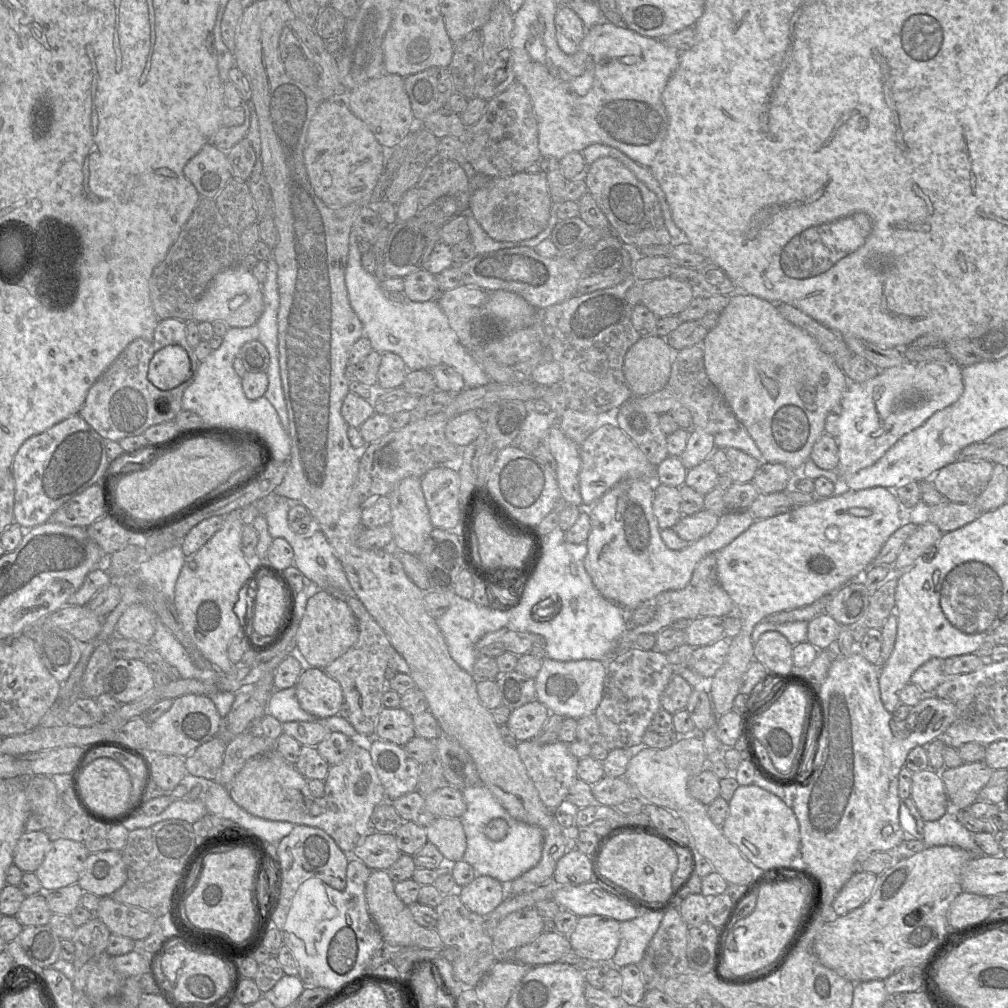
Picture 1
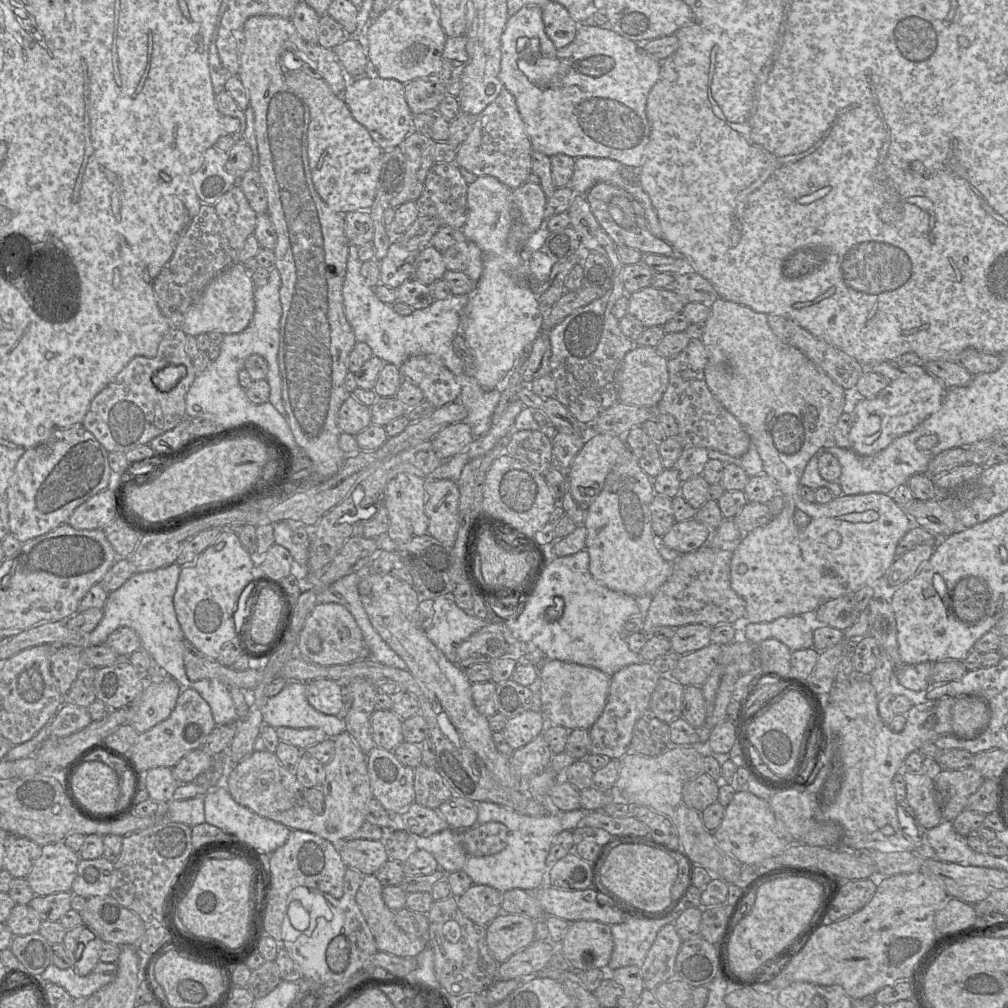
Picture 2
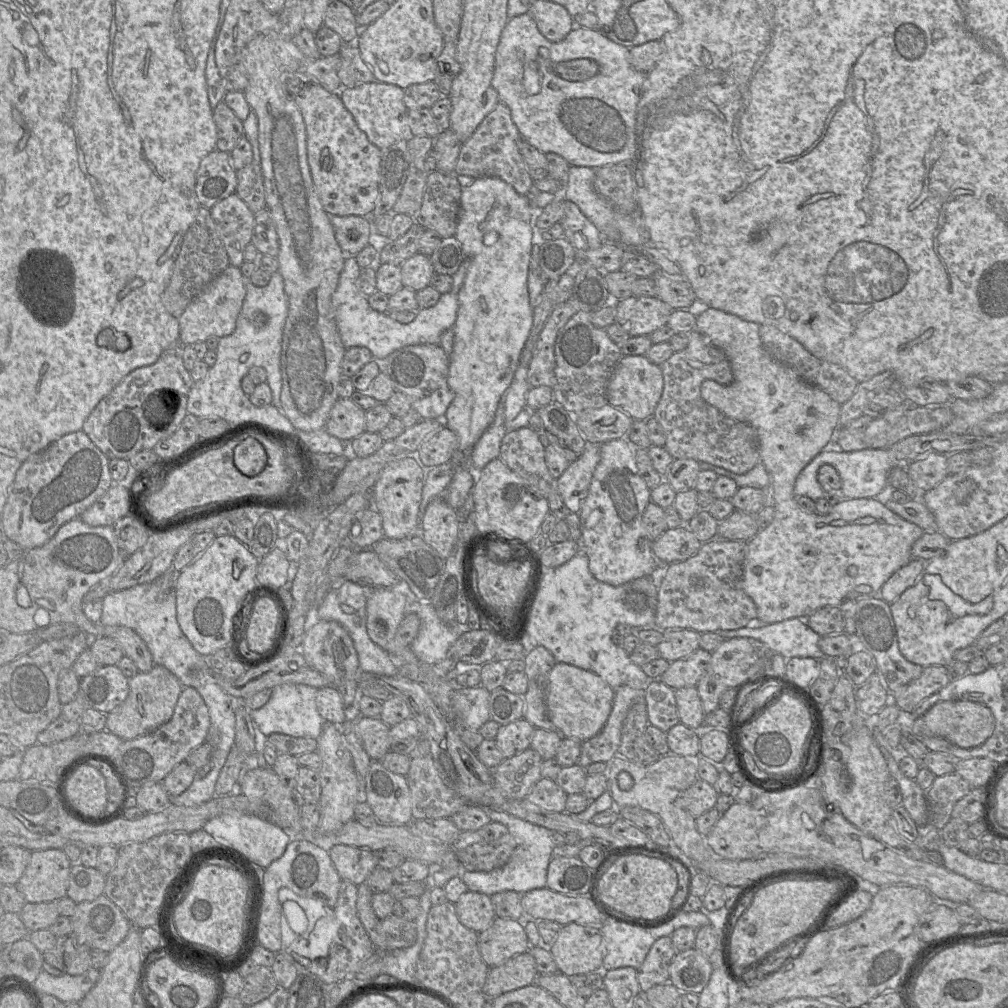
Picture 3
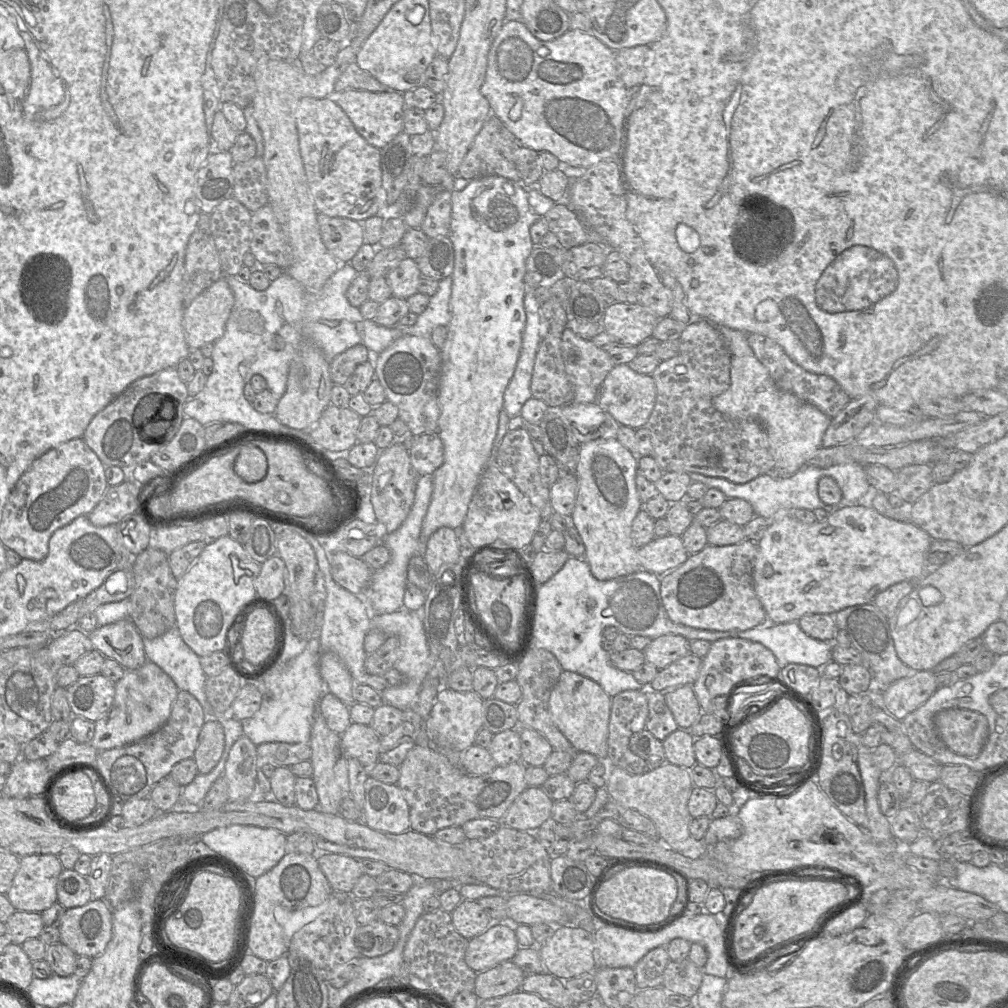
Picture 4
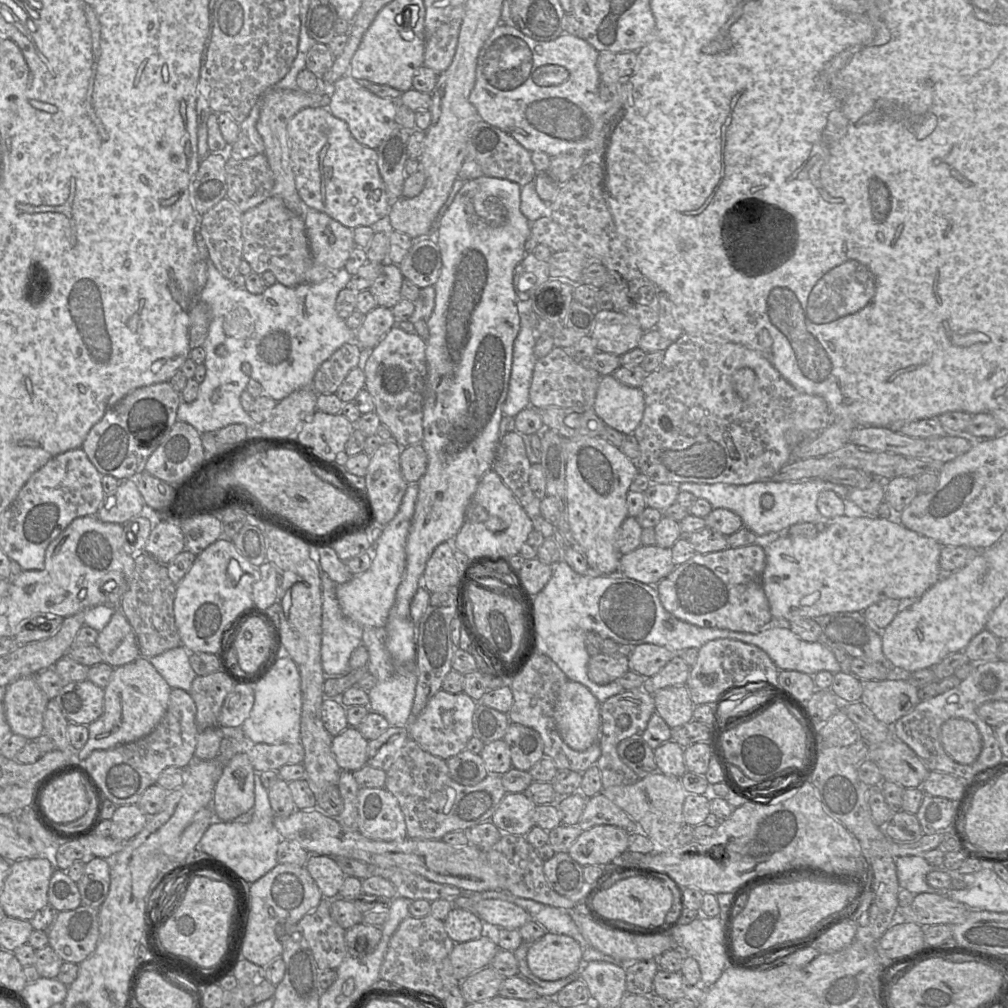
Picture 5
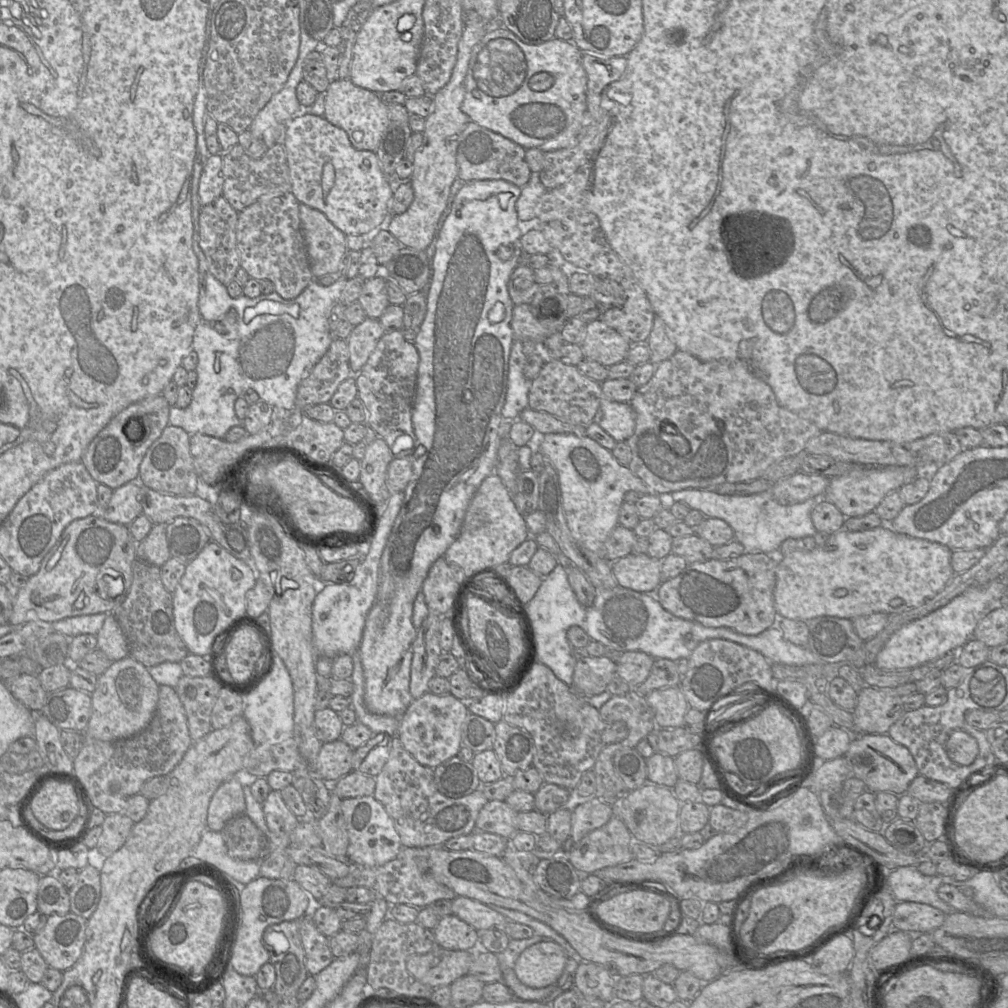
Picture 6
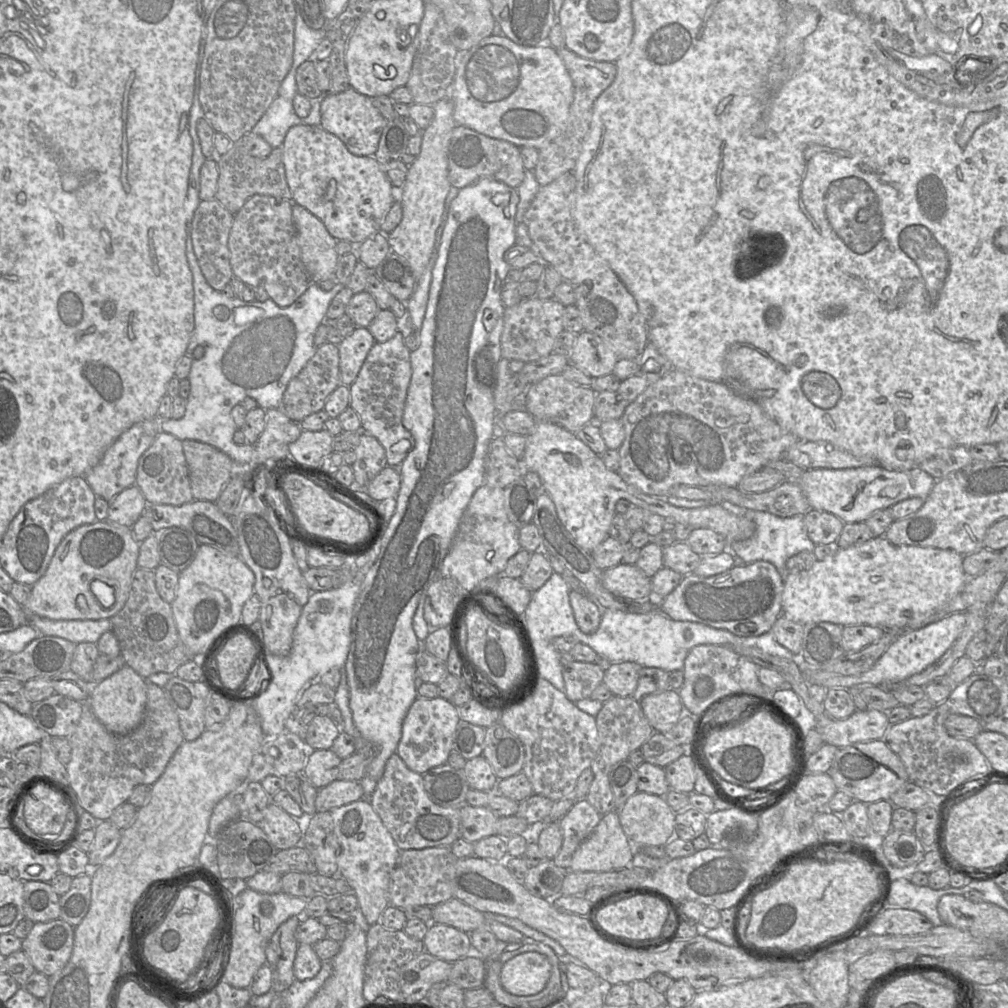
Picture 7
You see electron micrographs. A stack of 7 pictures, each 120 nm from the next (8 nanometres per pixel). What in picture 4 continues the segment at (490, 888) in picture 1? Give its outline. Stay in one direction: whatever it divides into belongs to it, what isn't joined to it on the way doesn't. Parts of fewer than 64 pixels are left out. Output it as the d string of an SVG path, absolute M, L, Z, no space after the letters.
M462 899L451 913L457 932L466 939L472 939L492 926L492 918L475 900Z

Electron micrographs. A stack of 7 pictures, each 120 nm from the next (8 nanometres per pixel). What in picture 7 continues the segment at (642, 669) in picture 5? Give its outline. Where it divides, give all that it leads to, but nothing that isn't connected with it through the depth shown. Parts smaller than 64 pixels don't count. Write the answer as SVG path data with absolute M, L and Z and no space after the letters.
M634 662L612 664L605 672L602 683L614 696L632 696L638 683L641 668Z

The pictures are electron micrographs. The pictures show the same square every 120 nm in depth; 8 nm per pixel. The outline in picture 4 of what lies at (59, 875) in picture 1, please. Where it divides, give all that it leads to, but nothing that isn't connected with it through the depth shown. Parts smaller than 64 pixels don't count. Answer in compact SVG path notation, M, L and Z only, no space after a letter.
M57 855L21 857L6 896L16 910L41 913L57 902L57 882L63 869Z

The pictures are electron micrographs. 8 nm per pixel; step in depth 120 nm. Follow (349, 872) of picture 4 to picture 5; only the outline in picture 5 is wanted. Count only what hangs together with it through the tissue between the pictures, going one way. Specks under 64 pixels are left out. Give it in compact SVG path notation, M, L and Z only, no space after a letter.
M310 855L305 867L324 898L335 899L339 896L346 876L333 857Z

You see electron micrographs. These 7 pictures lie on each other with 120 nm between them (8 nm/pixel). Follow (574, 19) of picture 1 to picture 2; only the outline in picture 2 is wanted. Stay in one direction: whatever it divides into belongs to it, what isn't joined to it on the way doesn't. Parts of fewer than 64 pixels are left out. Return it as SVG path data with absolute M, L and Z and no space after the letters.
M548 2L541 8L545 32L549 39L556 48L568 46L576 36L578 23L560 3Z

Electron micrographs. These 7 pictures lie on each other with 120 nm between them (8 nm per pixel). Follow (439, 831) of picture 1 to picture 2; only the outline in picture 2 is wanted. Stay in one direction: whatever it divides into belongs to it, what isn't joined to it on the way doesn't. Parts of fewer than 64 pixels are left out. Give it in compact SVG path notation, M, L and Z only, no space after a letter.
M451 827L427 838L417 838L419 848L430 852L446 874L461 870L468 858L461 842L461 832Z

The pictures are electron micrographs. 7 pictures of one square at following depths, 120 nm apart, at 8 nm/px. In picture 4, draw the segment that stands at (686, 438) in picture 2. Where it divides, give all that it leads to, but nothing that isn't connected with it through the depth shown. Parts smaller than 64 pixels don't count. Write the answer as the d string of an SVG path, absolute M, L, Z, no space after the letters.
M692 319L679 337L679 353L663 360L651 373L656 386L656 402L646 424L650 431L652 451L660 469L664 472L699 473L725 478L737 484L746 483L759 475L773 473L774 460L767 433L763 425L754 419L733 419L717 411L712 398L730 386L731 354L716 326L704 319Z

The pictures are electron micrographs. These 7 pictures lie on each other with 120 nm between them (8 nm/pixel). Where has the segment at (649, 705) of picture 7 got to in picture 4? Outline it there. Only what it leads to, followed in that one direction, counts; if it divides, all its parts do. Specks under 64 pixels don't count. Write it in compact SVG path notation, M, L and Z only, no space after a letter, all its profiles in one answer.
M684 684L668 691L660 691L664 693L665 702L671 711L678 728L689 729L702 713L702 709L697 700L692 684Z

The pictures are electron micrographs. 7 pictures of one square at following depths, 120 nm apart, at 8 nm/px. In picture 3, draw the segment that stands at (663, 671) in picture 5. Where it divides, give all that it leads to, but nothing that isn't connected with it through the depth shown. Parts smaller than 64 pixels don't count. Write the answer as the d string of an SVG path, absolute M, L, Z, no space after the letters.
M699 648L690 655L671 662L659 679L674 690L688 686L696 687L710 659L711 652Z

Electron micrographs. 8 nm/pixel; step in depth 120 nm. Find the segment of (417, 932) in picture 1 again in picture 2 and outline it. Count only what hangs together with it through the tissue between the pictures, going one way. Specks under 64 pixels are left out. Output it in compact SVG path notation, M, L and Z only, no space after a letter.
M374 874L363 876L356 893L356 902L366 920L378 951L387 952L400 957L416 957L427 945L426 937L416 937L402 931L395 923L395 912L390 910L382 897L383 886Z

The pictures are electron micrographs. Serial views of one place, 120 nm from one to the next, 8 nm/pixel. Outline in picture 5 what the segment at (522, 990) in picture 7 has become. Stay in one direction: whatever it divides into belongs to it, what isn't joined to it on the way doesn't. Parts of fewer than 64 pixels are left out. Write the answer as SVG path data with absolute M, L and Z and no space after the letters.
M548 932L531 944L527 963L539 979L560 980L581 971L583 947L570 936Z

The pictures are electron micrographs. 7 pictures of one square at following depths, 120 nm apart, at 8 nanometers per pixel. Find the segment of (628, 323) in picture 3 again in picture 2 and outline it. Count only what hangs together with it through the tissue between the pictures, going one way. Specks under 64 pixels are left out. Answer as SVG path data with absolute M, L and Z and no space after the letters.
M648 286L629 295L627 314L638 319L645 328L663 327L682 313L685 304L674 290Z

